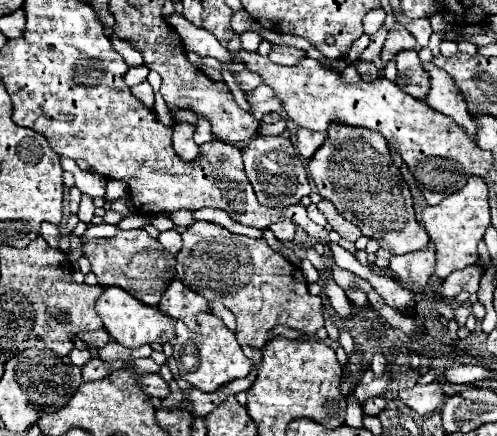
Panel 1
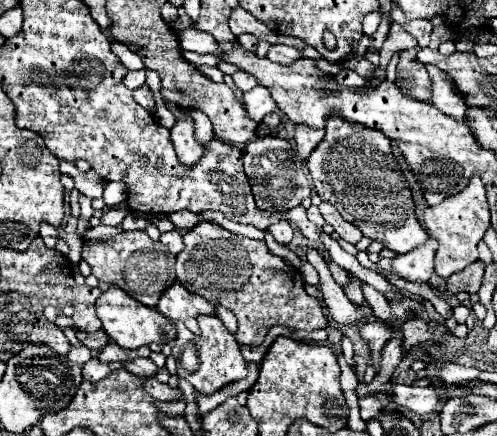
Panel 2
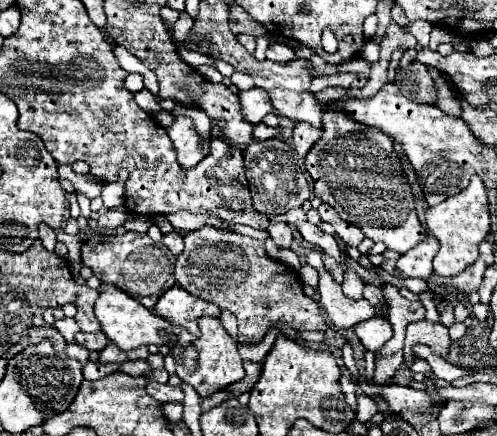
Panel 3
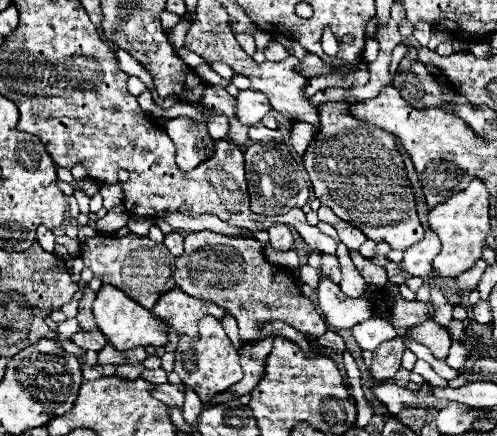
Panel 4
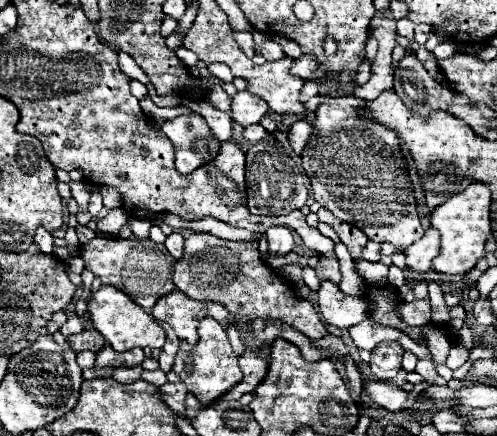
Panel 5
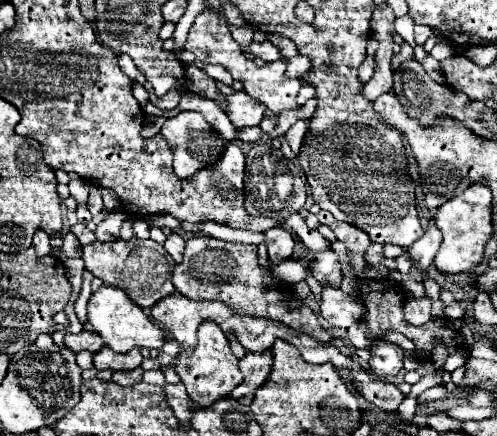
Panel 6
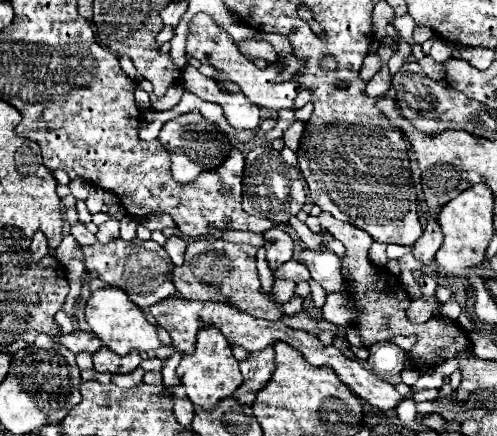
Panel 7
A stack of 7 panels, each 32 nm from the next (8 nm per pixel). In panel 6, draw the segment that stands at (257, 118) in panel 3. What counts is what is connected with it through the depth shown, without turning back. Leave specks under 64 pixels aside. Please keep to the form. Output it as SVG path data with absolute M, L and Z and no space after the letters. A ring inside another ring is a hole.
M234 92L230 96L224 96L224 100L228 102L226 114L234 124L234 128L248 128L260 124L266 110L264 104L250 100L250 96L244 92Z

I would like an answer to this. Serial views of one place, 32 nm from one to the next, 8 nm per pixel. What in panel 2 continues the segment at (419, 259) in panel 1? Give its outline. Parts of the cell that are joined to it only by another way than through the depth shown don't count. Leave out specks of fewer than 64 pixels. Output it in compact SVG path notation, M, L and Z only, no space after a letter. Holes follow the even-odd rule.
M426 240L420 248L414 248L412 252L400 254L396 260L392 260L392 270L396 276L406 280L422 280L428 282L434 274L434 254L436 254L436 240Z

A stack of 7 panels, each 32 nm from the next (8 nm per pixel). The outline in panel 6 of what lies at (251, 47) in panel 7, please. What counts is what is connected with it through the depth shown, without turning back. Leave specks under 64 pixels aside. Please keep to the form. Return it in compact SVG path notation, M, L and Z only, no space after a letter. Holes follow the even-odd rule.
M264 40L264 42L250 42L250 46L244 48L244 52L250 52L252 56L262 58L266 62L276 62L276 60L282 58L280 50L272 42L268 42L268 40Z

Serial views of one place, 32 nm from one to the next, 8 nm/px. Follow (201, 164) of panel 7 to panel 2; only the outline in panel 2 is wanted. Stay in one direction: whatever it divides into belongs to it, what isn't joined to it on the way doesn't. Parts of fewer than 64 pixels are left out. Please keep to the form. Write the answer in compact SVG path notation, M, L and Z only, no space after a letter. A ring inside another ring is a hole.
M192 118L176 120L176 124L170 128L170 138L176 148L178 160L186 166L196 164L196 160L200 160L200 156L204 154L204 146L200 142L196 142L196 138L194 138Z

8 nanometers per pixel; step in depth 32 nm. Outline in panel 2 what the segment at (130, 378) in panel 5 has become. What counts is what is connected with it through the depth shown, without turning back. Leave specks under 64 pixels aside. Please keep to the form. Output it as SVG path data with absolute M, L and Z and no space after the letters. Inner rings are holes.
M150 358L128 360L128 362L124 364L124 368L126 368L130 374L134 374L134 376L152 376L152 374L158 370Z

